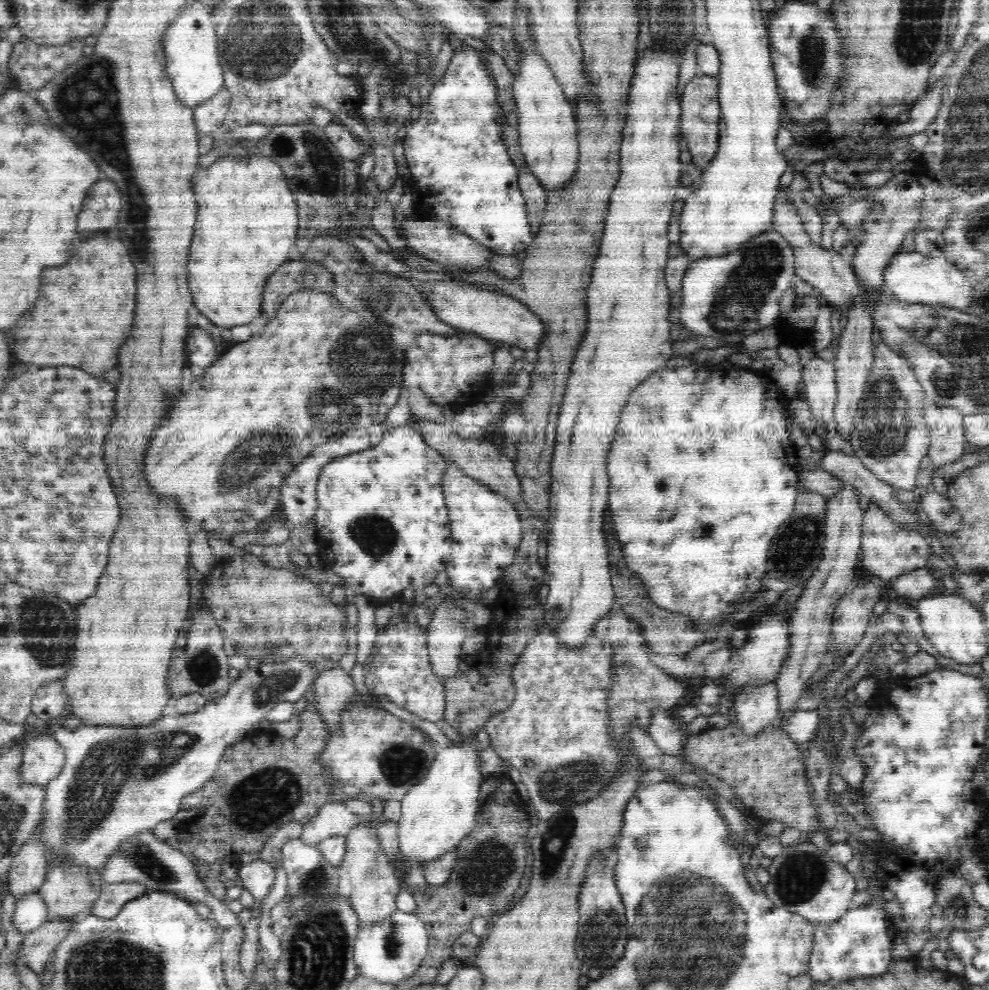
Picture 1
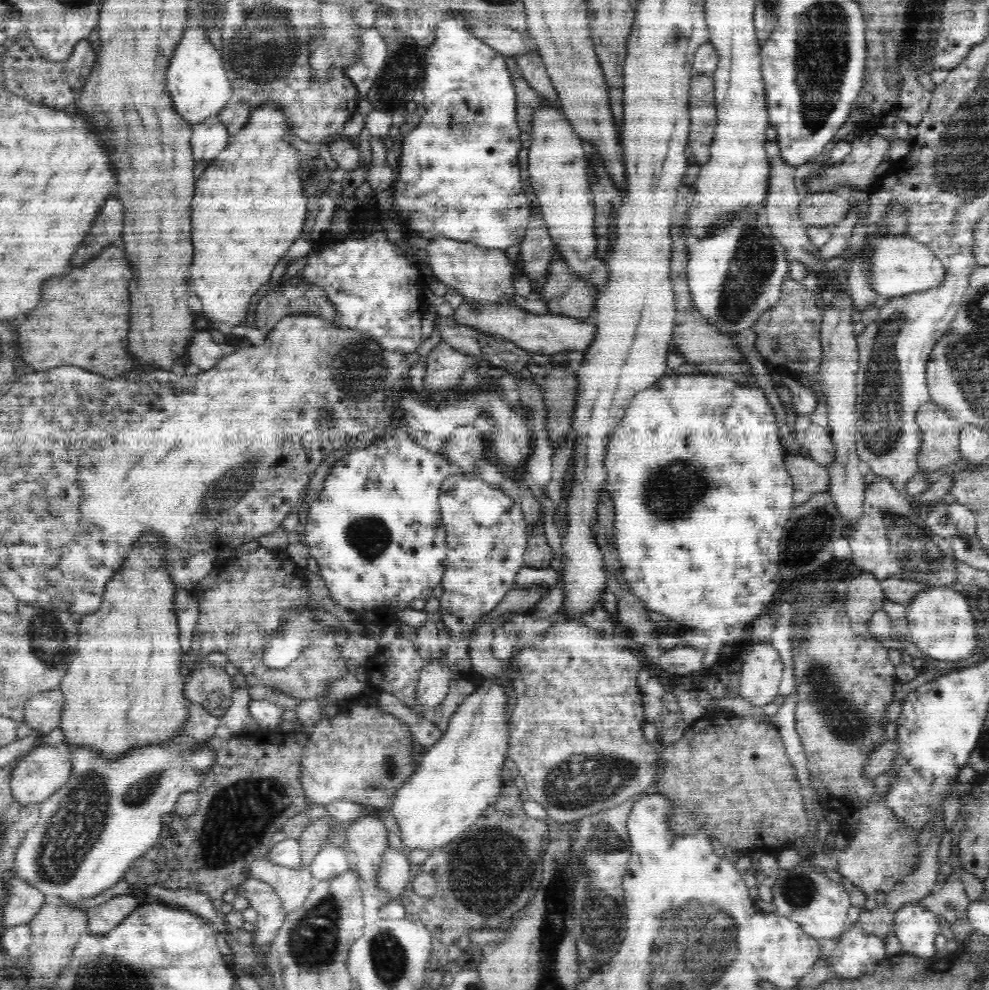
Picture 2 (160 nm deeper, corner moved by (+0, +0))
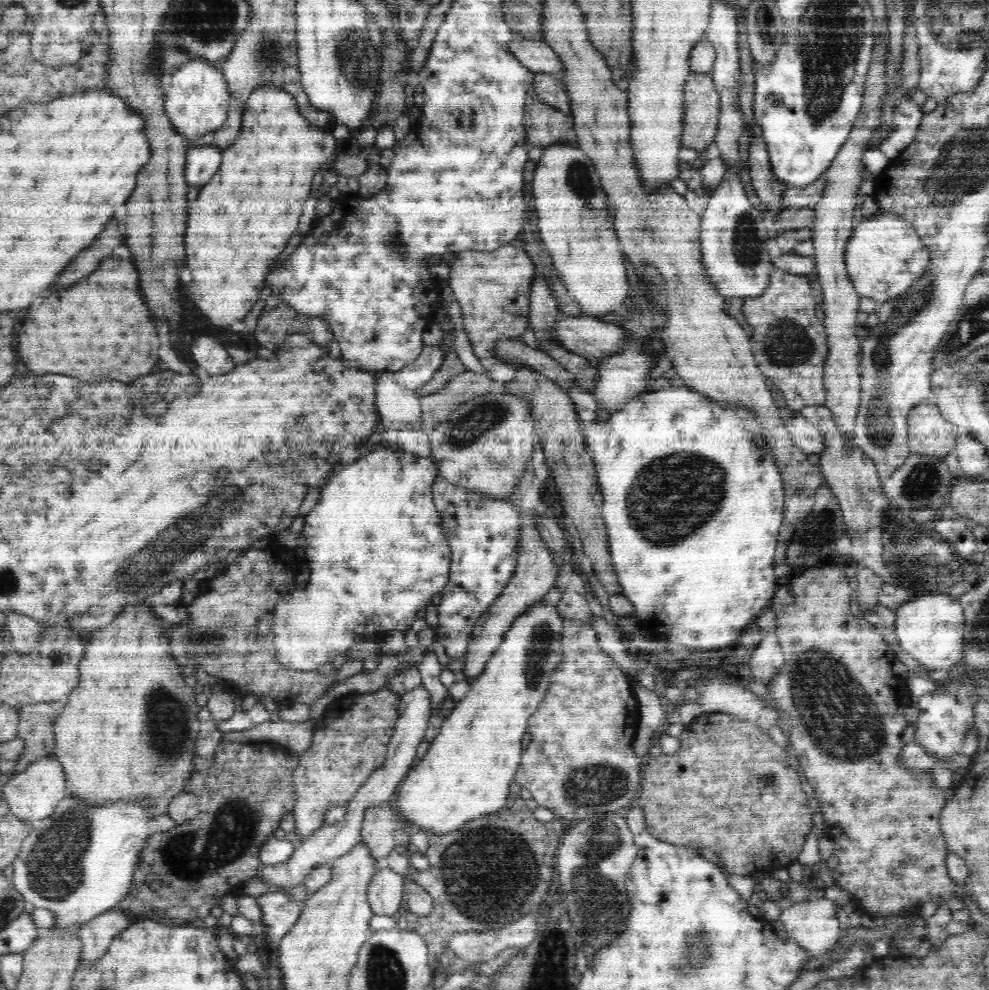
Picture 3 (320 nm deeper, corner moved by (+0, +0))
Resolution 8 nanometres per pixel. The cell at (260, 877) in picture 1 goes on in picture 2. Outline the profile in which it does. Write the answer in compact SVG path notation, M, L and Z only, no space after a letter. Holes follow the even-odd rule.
M249 875L238 888L239 894L245 897L257 912L255 922L255 936L260 942L268 946L280 930L287 914L282 909L282 902L278 894L261 880Z

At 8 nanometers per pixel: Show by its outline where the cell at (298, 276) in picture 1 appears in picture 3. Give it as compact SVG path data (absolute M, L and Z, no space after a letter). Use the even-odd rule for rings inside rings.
M280 303L269 311L262 309L253 333L262 348L276 350L276 346L280 346L280 338L284 338L288 330L308 330L316 342L324 342L327 346L333 339L326 319L320 315L300 314L290 303Z

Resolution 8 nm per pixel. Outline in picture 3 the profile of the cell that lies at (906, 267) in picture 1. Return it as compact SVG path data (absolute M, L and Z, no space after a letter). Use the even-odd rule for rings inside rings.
M880 212L864 218L853 230L844 251L844 263L856 292L877 304L906 292L931 268L927 246L912 225L902 217Z

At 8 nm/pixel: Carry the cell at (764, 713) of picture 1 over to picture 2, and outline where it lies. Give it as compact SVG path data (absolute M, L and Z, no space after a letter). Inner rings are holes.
M759 642L743 662L740 696L758 710L770 704L778 696L783 670L779 652L770 642Z

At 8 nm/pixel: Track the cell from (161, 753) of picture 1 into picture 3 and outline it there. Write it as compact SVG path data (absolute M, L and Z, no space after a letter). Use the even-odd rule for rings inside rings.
M62 798L56 810L33 823L33 828L24 839L12 862L12 884L34 908L47 909L54 914L56 927L74 929L78 932L88 920L115 909L129 892L134 866L138 862L141 848L155 832L148 830L148 814L142 804L124 804L126 799L104 801L90 806L88 801L78 798Z

